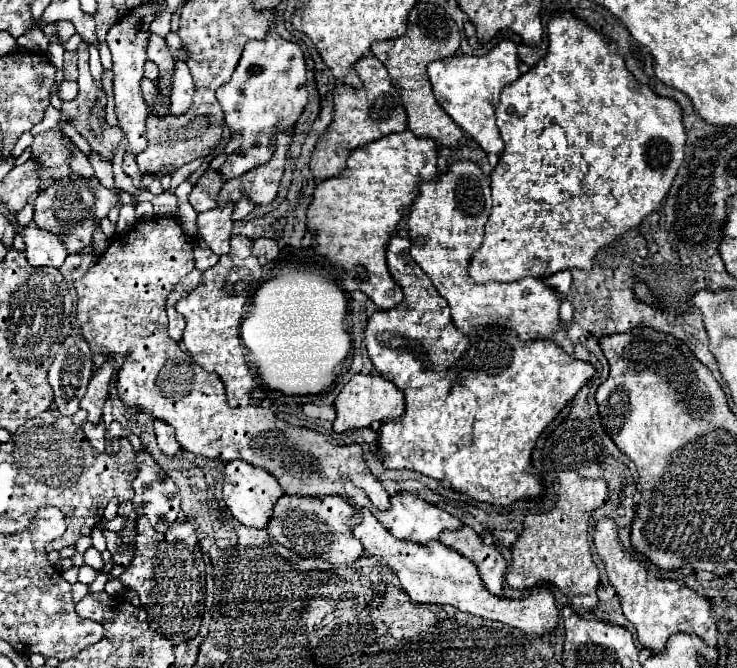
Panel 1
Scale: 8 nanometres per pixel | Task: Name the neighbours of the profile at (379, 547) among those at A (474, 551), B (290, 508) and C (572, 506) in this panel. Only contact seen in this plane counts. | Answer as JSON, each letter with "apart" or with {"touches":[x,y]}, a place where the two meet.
{"A":{"touches":[473,565]},"B":{"touches":[353,528]},"C":{"touches":[539,585]}}

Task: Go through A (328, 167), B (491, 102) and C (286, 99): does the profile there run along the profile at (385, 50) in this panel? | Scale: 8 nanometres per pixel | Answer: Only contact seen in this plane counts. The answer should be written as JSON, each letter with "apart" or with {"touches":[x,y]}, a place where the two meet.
{"A":{"touches":[394,86]},"B":{"touches":[435,96]},"C":"apart"}

